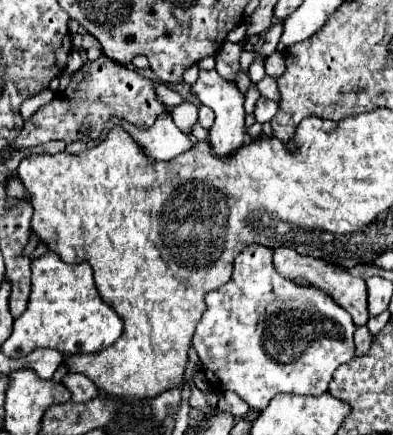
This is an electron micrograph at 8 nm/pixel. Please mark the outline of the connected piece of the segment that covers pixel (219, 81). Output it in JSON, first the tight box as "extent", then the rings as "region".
{"extent":[192,69,244,159],"region":[[[216,69],[200,71],[198,81],[192,83],[192,93],[198,97],[202,105],[210,107],[216,113],[216,119],[214,119],[214,125],[210,127],[210,137],[208,137],[210,149],[218,159],[230,157],[244,145],[244,95],[238,91],[234,83],[222,79]]]}

